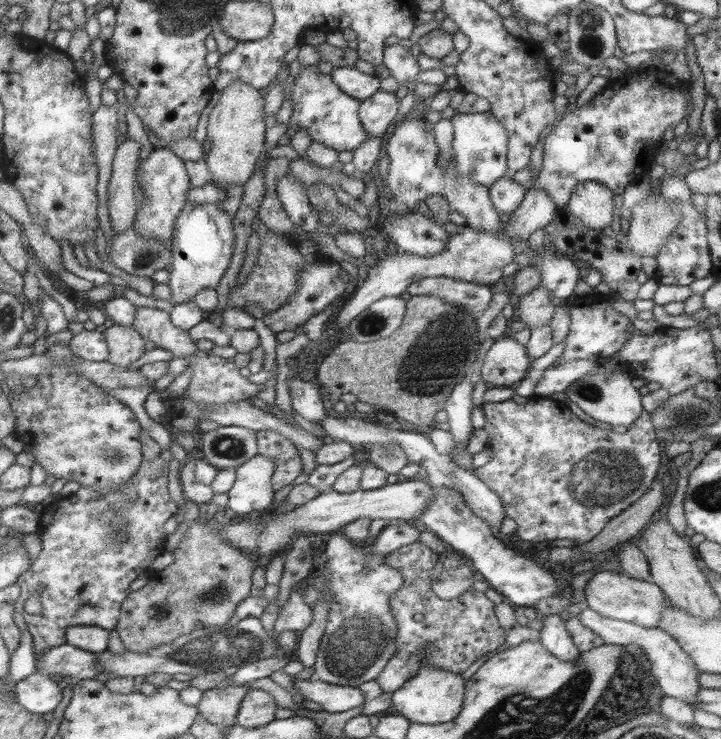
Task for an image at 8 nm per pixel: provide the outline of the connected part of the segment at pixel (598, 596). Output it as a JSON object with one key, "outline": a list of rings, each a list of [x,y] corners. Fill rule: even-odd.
{"outline":[[[599,570],[586,582],[584,588],[587,606],[597,611],[601,616],[624,620],[651,628],[652,630],[659,622],[661,610],[665,608],[663,591],[653,582],[635,580],[623,572],[616,573],[609,570]]]}

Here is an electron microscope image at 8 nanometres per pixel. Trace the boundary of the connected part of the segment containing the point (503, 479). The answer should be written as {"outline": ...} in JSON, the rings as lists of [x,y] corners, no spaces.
{"outline":[[[531,396],[527,398],[524,404],[517,404],[511,399],[503,402],[486,402],[480,406],[484,416],[485,422],[482,427],[483,431],[487,433],[488,446],[491,447],[493,457],[484,465],[472,469],[472,473],[481,482],[484,482],[488,488],[499,496],[501,500],[501,507],[503,507],[503,514],[507,518],[515,521],[517,525],[516,531],[513,533],[514,538],[520,538],[525,542],[543,542],[543,540],[555,540],[556,538],[567,538],[575,543],[575,547],[589,542],[595,536],[606,522],[619,514],[621,510],[634,504],[647,490],[649,485],[657,476],[659,464],[661,464],[661,451],[663,450],[662,442],[657,437],[654,431],[652,422],[650,420],[650,413],[643,410],[639,414],[639,418],[627,427],[625,432],[617,433],[613,429],[601,429],[594,425],[581,421],[575,414],[571,413],[567,405],[561,402],[559,397],[539,397]]]}

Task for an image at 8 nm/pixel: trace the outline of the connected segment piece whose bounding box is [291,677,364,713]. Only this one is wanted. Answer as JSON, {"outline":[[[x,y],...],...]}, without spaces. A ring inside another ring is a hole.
{"outline":[[[292,677],[291,682],[291,688],[295,683],[305,700],[317,703],[326,712],[346,712],[364,702],[363,694],[355,686],[338,686],[312,678],[297,680]]]}

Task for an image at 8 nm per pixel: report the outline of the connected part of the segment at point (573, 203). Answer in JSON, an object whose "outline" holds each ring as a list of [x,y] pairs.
{"outline":[[[595,180],[576,183],[562,210],[575,216],[587,228],[603,230],[611,225],[615,216],[613,196],[614,192]]]}

